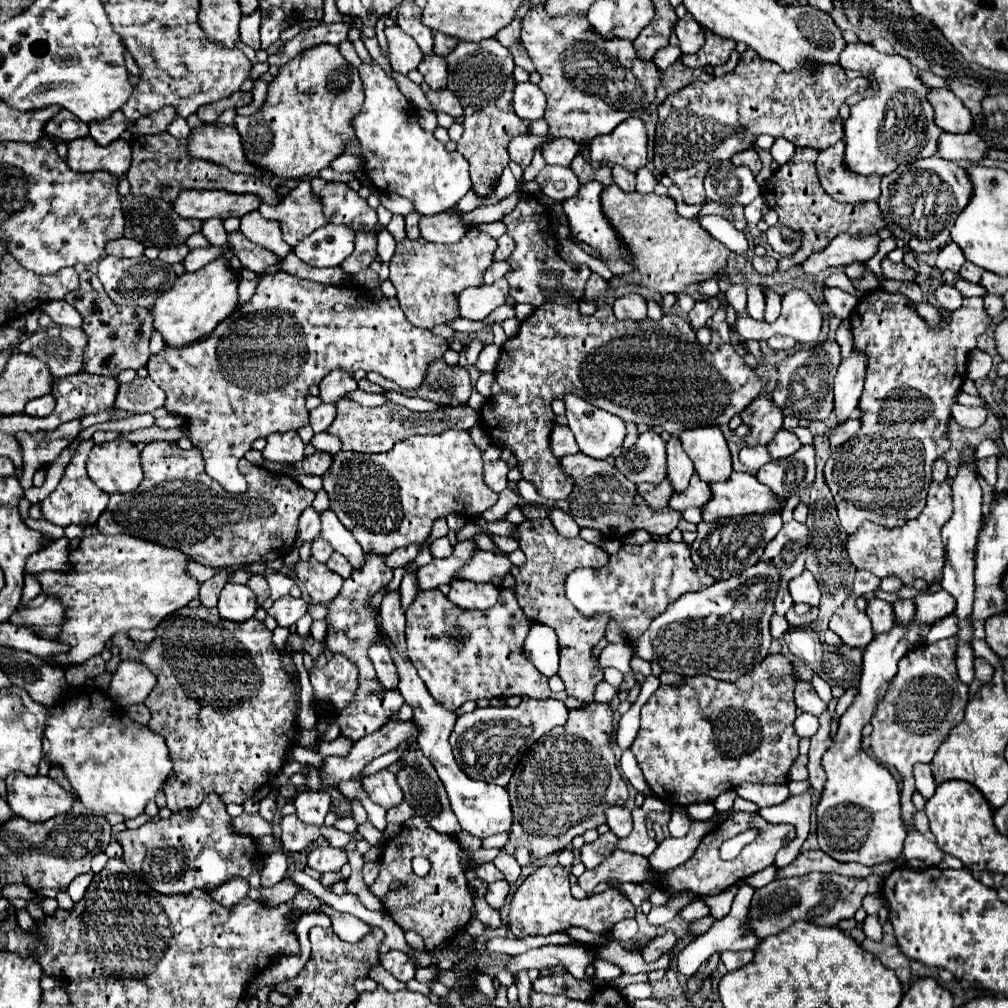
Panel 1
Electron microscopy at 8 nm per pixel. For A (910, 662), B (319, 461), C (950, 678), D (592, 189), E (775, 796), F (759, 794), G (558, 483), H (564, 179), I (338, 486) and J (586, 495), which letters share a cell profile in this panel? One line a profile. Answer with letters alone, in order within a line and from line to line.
A C
B
D
E F
G
H
I
J

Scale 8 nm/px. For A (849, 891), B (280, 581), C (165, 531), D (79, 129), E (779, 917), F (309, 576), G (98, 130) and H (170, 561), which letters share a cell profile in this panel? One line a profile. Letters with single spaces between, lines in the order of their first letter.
A E
B
C
D
F
G
H

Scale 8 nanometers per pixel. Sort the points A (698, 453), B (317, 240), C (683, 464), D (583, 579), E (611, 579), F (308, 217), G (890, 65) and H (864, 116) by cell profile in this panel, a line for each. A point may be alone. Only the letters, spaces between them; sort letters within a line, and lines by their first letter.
A
B
C
D E
F
G H

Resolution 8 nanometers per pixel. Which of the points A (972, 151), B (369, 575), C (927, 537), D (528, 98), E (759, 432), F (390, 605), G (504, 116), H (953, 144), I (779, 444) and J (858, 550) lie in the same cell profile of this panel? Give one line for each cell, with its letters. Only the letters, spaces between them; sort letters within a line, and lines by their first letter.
A H
B
C J
D
E
F
G
I

